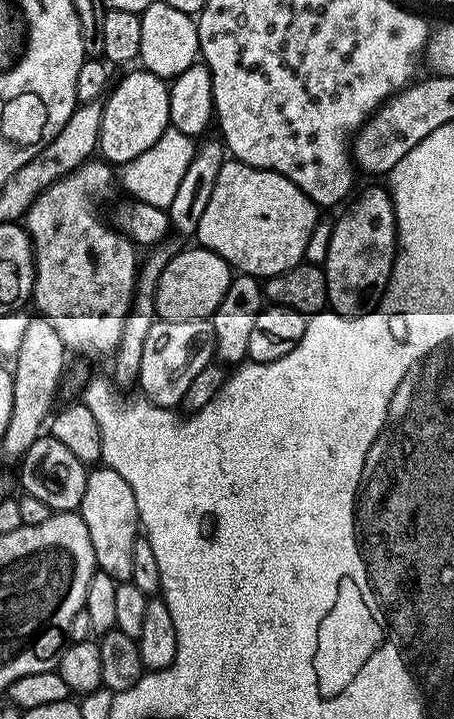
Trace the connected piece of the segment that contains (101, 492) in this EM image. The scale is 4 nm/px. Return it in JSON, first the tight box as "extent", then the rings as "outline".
{"extent":[78,467,140,582],"outline":[[[93,467],[87,473],[78,511],[82,522],[86,524],[86,530],[90,530],[90,546],[94,546],[97,569],[110,574],[110,578],[117,582],[130,581],[140,515],[126,478],[110,467]]]}

